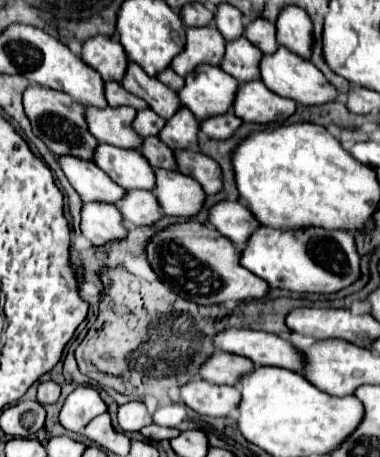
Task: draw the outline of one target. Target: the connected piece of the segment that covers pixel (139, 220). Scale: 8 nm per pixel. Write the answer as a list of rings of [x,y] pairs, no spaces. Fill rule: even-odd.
[[[127,189],[117,207],[133,227],[151,225],[161,217],[161,207],[157,205],[157,199],[151,191],[143,189]]]

